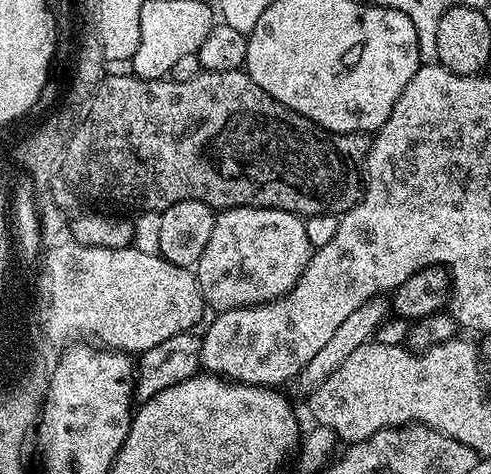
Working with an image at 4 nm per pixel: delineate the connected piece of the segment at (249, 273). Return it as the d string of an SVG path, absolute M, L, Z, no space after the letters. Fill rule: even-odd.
M226 208L214 215L211 238L195 265L195 275L206 305L214 313L226 312L232 308L250 308L256 304L278 300L292 290L309 265L314 251L311 242L307 242L304 219L294 212L278 208Z

